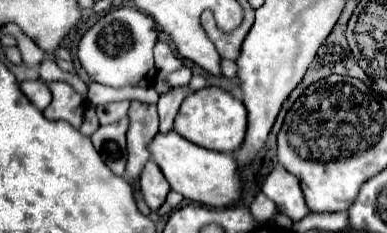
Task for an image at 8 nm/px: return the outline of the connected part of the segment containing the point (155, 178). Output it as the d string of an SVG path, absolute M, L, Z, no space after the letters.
M147 161L145 169L141 173L141 193L151 211L157 211L163 205L169 189L171 187L169 187L165 175L161 173L161 169L157 167L157 163Z

